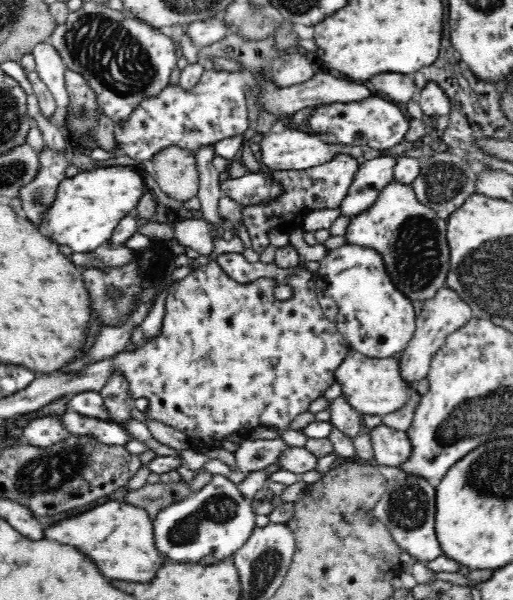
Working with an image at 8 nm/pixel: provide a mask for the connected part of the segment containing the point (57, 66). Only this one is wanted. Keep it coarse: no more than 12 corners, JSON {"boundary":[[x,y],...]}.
{"boundary":[[50,39],[35,45],[35,71],[57,101],[52,120],[65,131],[67,66]]}

